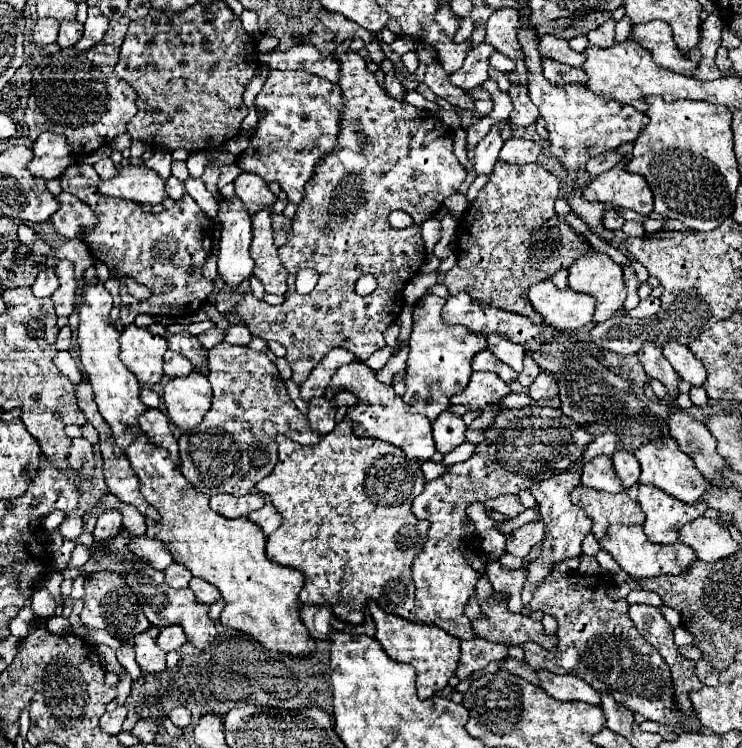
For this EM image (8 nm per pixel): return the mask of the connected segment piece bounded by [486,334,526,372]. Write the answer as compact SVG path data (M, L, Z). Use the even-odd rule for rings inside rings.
M488 334L486 336L488 342L488 350L502 360L504 364L508 364L510 368L514 368L516 372L522 370L522 360L524 360L524 348L520 344L514 344L512 340L504 338L502 334Z

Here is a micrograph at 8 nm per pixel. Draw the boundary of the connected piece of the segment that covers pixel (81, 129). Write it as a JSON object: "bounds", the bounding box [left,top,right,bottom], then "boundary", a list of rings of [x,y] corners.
{"bounds":[26,16,138,156],"boundary":[[[128,16],[110,20],[110,28],[94,48],[84,52],[78,48],[64,48],[42,58],[40,66],[32,72],[32,90],[26,108],[28,138],[32,142],[36,142],[38,134],[44,130],[64,134],[74,154],[86,156],[108,146],[118,134],[126,132],[126,124],[138,112],[136,90],[128,82],[116,78],[114,66],[118,62],[128,24]]]}

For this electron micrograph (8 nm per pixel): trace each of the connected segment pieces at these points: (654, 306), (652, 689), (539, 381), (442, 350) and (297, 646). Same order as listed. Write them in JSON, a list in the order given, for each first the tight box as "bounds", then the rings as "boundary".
[{"bounds":[620,296,660,318],"boundary":[[[648,296],[646,300],[640,300],[640,304],[632,310],[620,310],[622,316],[630,316],[630,318],[650,318],[656,314],[656,310],[660,308],[660,300],[654,296]]]},{"bounds":[524,572,706,732],"boundary":[[[550,572],[548,578],[534,590],[530,606],[532,610],[542,610],[558,620],[558,650],[548,652],[538,644],[526,642],[524,660],[534,668],[546,668],[554,674],[574,674],[592,684],[598,692],[612,694],[618,702],[634,712],[644,714],[648,720],[666,726],[690,726],[696,732],[706,728],[696,716],[684,716],[676,708],[674,684],[670,668],[664,658],[644,642],[638,634],[634,622],[628,616],[626,600],[610,600],[606,590],[612,586],[606,576],[580,576],[580,574],[560,574]]]},{"bounds":[528,372,558,400],"boundary":[[[540,372],[540,376],[534,380],[534,384],[530,386],[530,392],[528,392],[528,396],[532,400],[550,400],[556,394],[558,394],[556,380],[552,380],[552,376],[544,374],[544,372]]]},{"bounds":[404,296,486,422],"boundary":[[[422,296],[412,312],[414,330],[410,334],[410,356],[408,356],[408,372],[406,372],[406,394],[404,402],[412,408],[412,412],[426,416],[430,422],[440,416],[450,406],[450,398],[460,394],[472,376],[472,358],[486,350],[486,342],[482,334],[468,332],[464,326],[446,324],[442,320],[444,298],[438,296]]]},{"bounds":[124,434,314,658],"boundary":[[[140,434],[124,454],[140,478],[144,498],[160,514],[160,520],[146,520],[146,536],[164,542],[174,562],[186,566],[194,576],[208,580],[220,590],[226,602],[220,622],[226,628],[252,636],[266,650],[282,652],[290,658],[314,654],[314,638],[310,638],[300,620],[298,594],[304,586],[304,574],[294,568],[276,566],[266,558],[266,538],[260,526],[254,526],[248,518],[220,518],[220,514],[210,510],[208,496],[194,490],[168,458],[166,450],[154,448],[144,434]]]}]

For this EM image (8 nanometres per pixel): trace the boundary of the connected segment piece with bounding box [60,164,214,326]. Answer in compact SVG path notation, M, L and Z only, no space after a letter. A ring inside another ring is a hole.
M72 164L60 178L60 184L62 190L88 204L98 218L96 226L82 238L90 252L108 266L114 278L134 278L154 292L148 300L138 302L128 294L124 284L120 284L120 322L124 326L132 324L138 314L184 318L206 304L214 285L202 276L200 268L211 254L214 222L200 210L200 206L196 206L196 202L192 202L192 196L184 194L170 210L156 214L144 212L140 204L130 200L102 196L98 192L100 176L90 164Z

